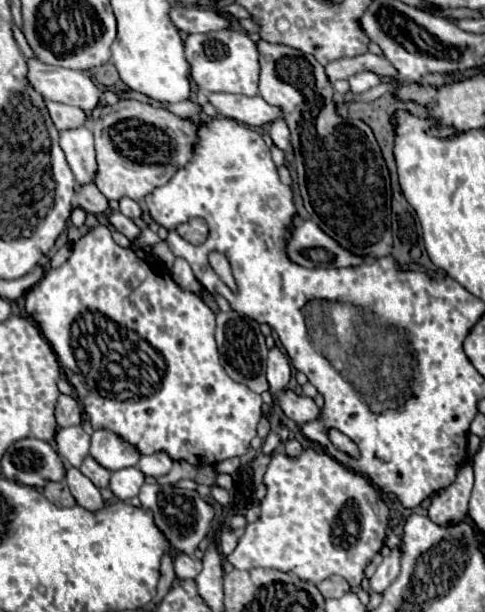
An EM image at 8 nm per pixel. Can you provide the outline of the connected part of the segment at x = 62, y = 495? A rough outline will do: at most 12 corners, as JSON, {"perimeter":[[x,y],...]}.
{"perimeter":[[67,484],[43,486],[43,496],[55,506],[75,506]]}

